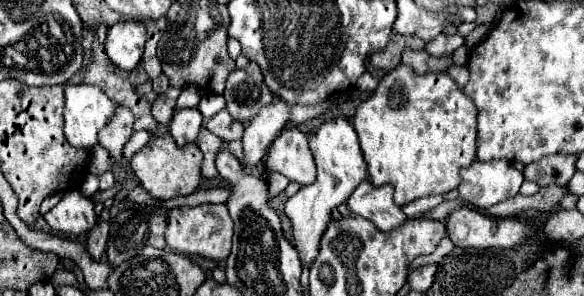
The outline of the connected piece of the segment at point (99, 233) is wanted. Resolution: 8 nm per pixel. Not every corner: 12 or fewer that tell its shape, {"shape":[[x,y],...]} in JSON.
{"shape":[[108,223],[98,225],[88,233],[88,253],[100,261],[106,251]]}

